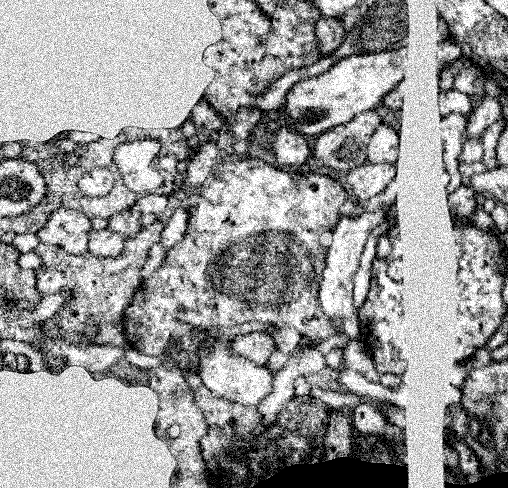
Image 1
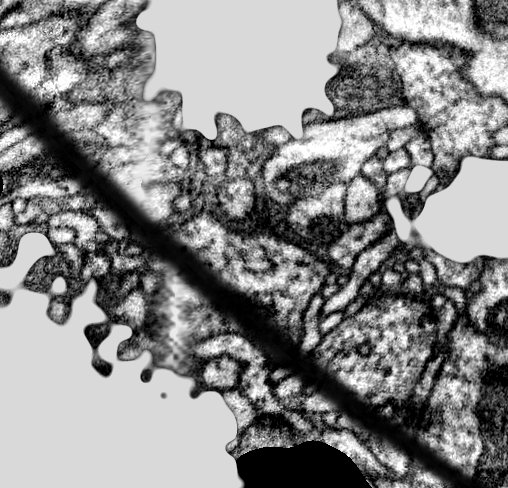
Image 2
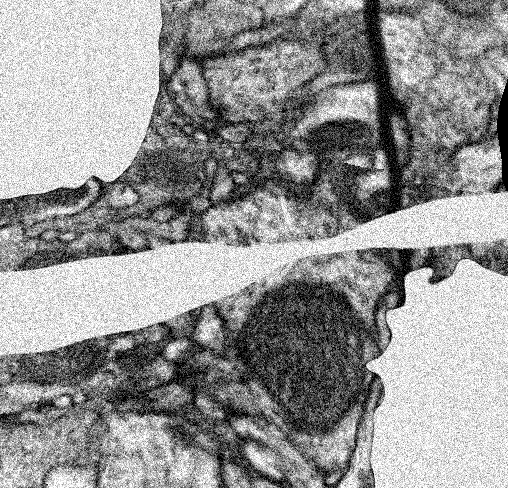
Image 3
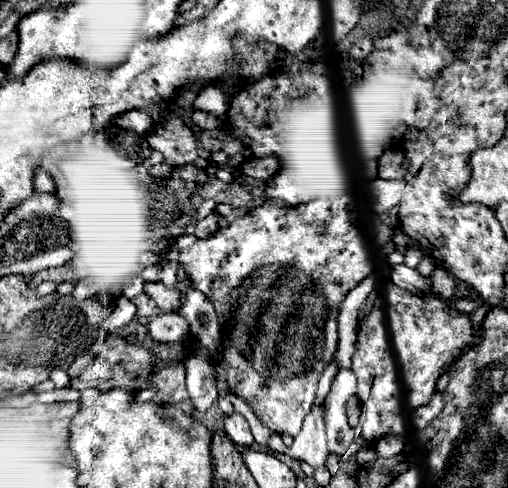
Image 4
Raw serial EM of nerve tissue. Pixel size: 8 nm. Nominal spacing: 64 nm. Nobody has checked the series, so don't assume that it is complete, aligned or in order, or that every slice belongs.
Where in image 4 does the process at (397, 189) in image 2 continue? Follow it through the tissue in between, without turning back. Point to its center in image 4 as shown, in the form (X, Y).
(384, 194)

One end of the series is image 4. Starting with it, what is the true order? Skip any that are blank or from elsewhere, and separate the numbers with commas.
4, 3, 2, 1

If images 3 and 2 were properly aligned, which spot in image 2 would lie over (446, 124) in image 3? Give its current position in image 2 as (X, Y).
(470, 141)

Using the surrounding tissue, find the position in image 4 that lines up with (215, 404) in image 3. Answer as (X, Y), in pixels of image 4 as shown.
(206, 388)

